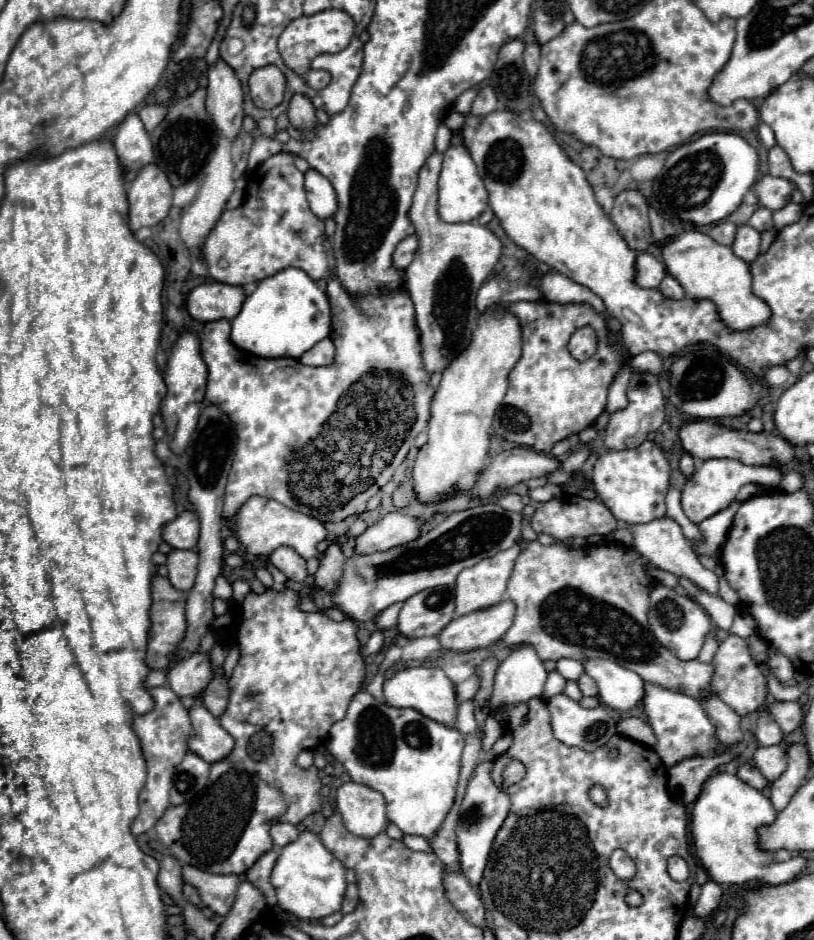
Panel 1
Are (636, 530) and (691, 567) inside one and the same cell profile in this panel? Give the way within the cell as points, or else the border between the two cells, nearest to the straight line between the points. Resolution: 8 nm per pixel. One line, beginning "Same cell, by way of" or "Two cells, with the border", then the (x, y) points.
Same cell, by way of (664, 548)

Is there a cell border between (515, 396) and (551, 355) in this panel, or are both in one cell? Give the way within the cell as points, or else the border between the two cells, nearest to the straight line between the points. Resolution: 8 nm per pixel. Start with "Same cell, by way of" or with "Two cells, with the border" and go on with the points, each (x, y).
Same cell, by way of (516, 397), (548, 392)

